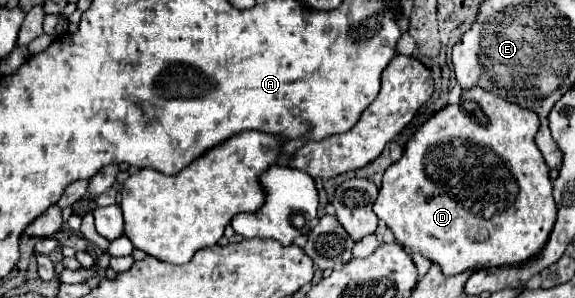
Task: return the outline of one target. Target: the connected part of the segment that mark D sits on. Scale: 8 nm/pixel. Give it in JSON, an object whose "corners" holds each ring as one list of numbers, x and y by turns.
{"corners":[[474,86,470,90,462,92,460,102,456,104,448,104,442,110,438,110,436,114,432,114,416,132,414,136,406,142,404,146,404,154,398,162,394,162,392,166,388,166,388,170,384,172,382,178,382,186,378,192,378,198,374,202,374,212,380,220,386,222,386,226,394,232,396,242,400,242,408,252,414,254,422,254,424,258,428,258,430,262,440,264,442,272,446,276,454,276,458,272,464,272,468,268,496,268,496,266,514,266,514,264,522,264,528,258,532,258,538,250,542,250,542,246,546,244,546,238,556,222,556,204,552,196,552,182,548,176,548,166,534,142,534,136,540,128,540,120,536,116,536,112,528,110,528,108,520,108,518,104,512,104,488,90,482,90,480,86]]}

